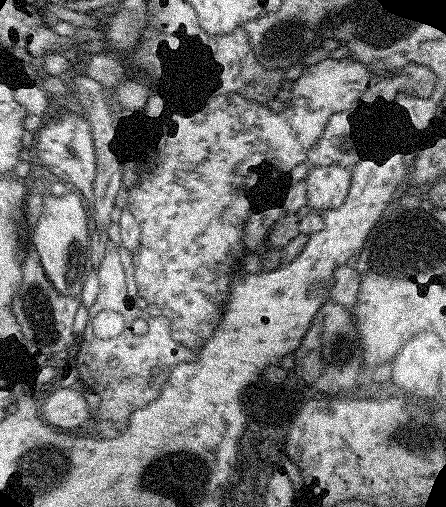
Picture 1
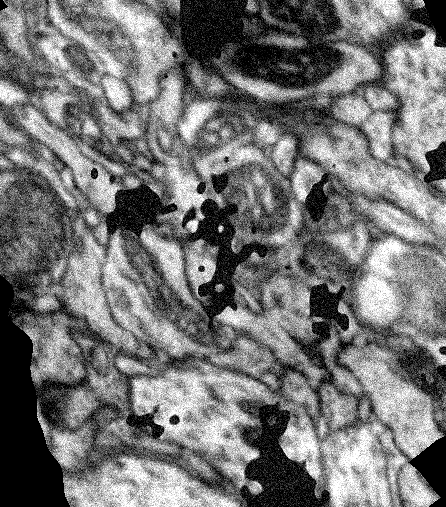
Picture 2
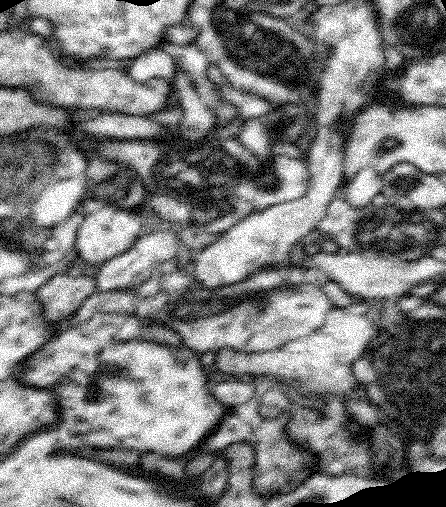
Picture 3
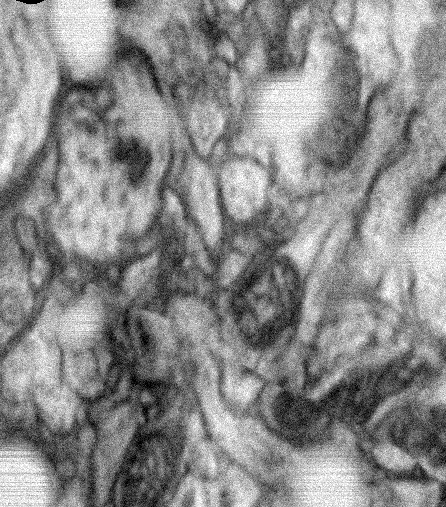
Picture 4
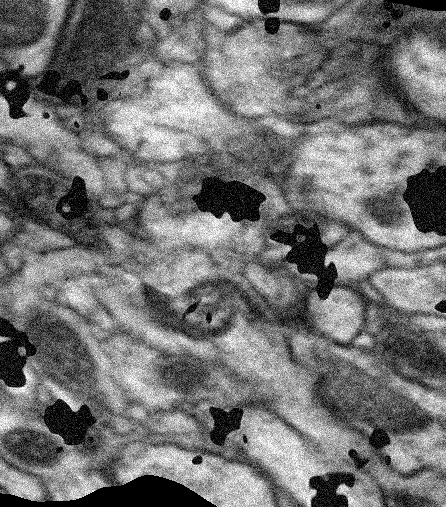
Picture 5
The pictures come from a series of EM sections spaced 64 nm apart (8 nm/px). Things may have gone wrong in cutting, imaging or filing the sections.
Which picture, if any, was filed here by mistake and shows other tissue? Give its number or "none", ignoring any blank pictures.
1

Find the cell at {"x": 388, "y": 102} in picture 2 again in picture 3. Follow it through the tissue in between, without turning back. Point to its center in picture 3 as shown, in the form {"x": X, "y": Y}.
{"x": 175, "y": 34}

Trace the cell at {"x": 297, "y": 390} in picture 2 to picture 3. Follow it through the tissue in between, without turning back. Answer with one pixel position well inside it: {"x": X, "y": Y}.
{"x": 115, "y": 301}

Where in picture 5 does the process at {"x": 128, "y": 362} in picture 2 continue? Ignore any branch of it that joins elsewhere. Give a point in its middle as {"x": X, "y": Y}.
{"x": 283, "y": 128}

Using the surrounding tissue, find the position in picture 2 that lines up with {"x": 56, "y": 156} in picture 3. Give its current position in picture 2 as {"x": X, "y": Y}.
{"x": 397, "y": 263}

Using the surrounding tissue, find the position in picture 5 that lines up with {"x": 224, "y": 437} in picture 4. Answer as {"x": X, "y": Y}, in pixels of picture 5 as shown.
{"x": 39, "y": 267}

